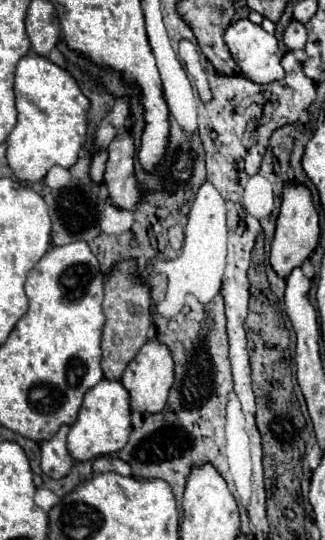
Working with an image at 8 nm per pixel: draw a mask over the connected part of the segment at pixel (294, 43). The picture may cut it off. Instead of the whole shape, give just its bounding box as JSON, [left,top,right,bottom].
[284,21,306,51]

